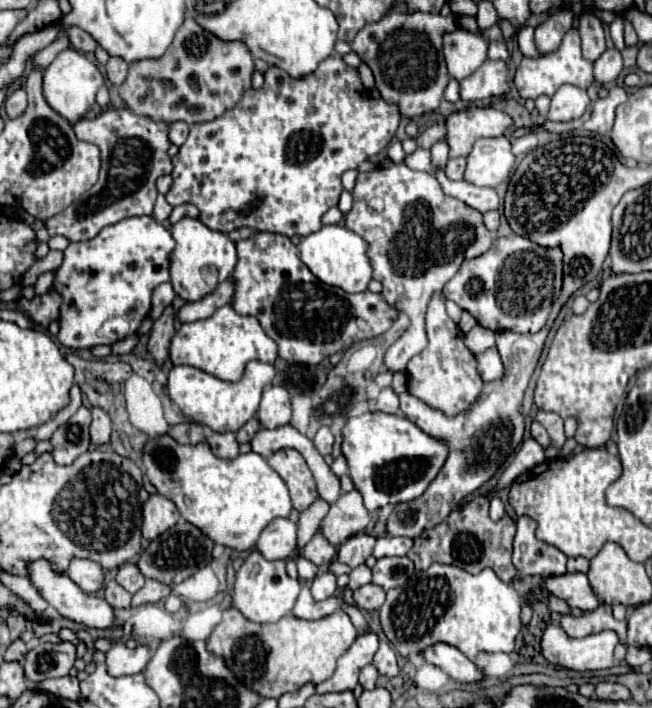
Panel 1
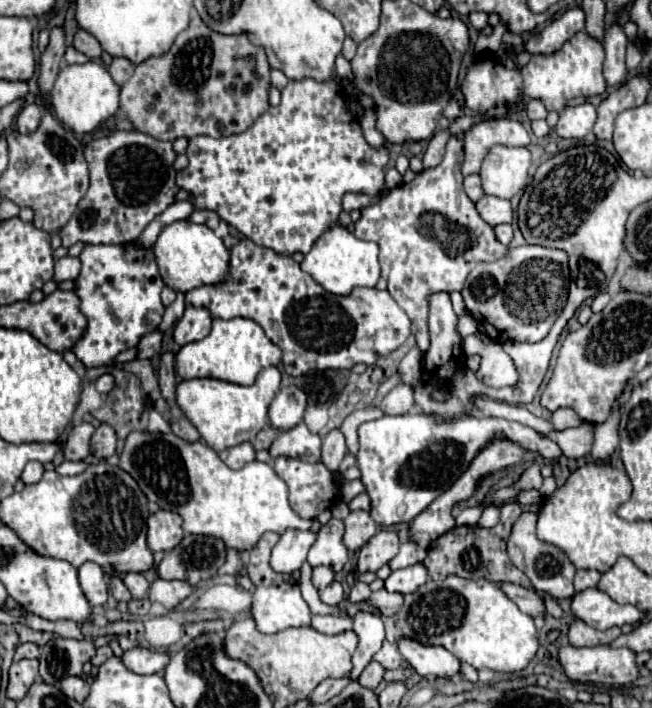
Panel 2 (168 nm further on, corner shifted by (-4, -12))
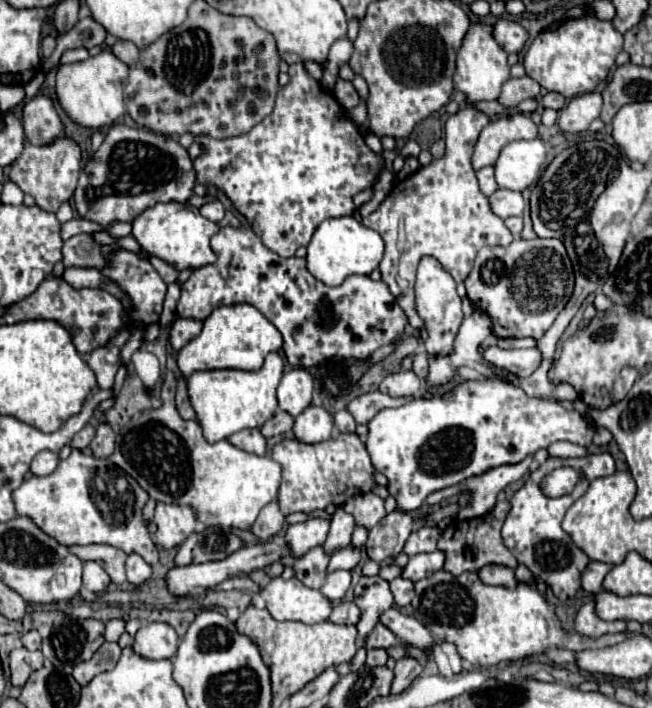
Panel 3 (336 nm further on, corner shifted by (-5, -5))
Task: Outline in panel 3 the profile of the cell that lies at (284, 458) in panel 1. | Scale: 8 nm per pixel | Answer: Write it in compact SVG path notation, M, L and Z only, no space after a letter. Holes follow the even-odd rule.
M338 433L336 439L328 439L328 441L322 441L322 443L314 443L314 445L308 445L308 443L302 443L294 437L286 437L282 443L274 445L272 447L272 459L280 463L282 467L282 481L280 481L280 491L278 491L278 503L280 503L280 509L284 515L290 515L290 513L310 513L310 511L316 511L316 509L326 509L326 505L344 505L352 495L358 495L358 493L370 493L374 487L376 487L376 481L374 481L374 467L370 465L370 455L366 451L366 445L364 441L360 439L358 433Z

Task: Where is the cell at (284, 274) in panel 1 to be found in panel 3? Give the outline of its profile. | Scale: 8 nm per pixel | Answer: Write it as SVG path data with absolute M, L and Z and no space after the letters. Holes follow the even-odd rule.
M222 227L210 239L210 247L216 253L216 261L196 269L182 285L182 295L176 307L178 317L204 321L220 305L250 303L282 333L284 353L292 367L312 367L330 357L368 359L378 347L404 335L408 317L382 281L372 281L368 275L350 275L342 285L328 287L306 269L304 259L282 259L270 251L250 227Z

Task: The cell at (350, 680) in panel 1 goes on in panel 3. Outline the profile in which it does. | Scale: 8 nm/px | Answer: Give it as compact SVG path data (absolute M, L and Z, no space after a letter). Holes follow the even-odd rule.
M380 575L374 577L360 577L360 581L354 587L354 603L360 607L360 621L358 621L358 639L356 645L362 647L366 633L370 633L374 629L374 625L378 623L378 617L394 607L394 597L390 591L388 581L384 581Z

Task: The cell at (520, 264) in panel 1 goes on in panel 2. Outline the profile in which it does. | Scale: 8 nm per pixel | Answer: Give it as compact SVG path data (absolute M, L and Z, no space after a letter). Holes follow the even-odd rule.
M519 246L491 264L477 264L465 280L461 296L467 312L479 322L493 342L541 342L567 302L569 256L563 250L541 246Z

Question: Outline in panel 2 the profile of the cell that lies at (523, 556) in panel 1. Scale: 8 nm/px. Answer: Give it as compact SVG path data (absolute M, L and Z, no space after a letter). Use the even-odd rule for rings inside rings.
M523 512L521 518L515 522L513 534L511 534L509 544L507 544L509 558L521 572L527 574L527 578L531 580L531 586L537 592L547 592L557 600L559 598L571 598L575 594L575 590L573 590L575 566L569 562L569 558L559 548L555 548L547 542L541 542L535 536L535 522L537 522L537 514L531 514L531 512Z

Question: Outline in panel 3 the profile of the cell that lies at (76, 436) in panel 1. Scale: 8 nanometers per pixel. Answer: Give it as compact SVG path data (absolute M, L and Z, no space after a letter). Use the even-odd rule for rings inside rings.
M90 423L84 425L84 427L74 435L70 447L74 447L74 449L84 449L84 447L88 447L90 441L94 439L94 431L96 431L96 429L94 429Z

